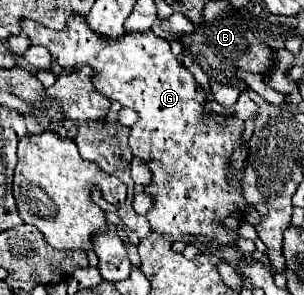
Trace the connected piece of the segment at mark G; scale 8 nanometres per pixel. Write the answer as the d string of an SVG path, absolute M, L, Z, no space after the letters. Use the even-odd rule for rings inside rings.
M70 16L68 24L64 30L56 32L50 28L44 28L42 24L36 24L34 20L20 20L22 32L30 38L32 44L46 46L60 66L74 68L74 66L88 66L94 70L94 76L90 78L92 84L100 94L104 94L108 100L118 100L122 106L128 106L140 114L138 122L130 126L130 150L134 156L144 160L150 170L152 170L152 184L144 188L146 194L154 198L154 208L146 214L150 226L154 232L162 236L172 236L172 238L184 238L184 236L194 236L200 242L206 242L214 238L216 242L222 244L222 250L210 248L218 258L226 262L238 262L242 254L230 246L232 240L238 238L236 228L240 224L242 212L248 208L248 204L242 198L240 190L240 180L244 174L244 160L248 156L248 148L240 146L240 136L244 130L242 120L232 118L230 112L226 114L226 124L218 126L212 118L210 112L204 106L204 90L200 84L194 80L194 76L180 64L180 60L172 54L170 44L156 36L152 30L148 32L124 32L118 38L106 38L106 36L96 36L88 28L86 16ZM228 158L232 158L232 168L234 168L234 178L226 180L226 164Z

